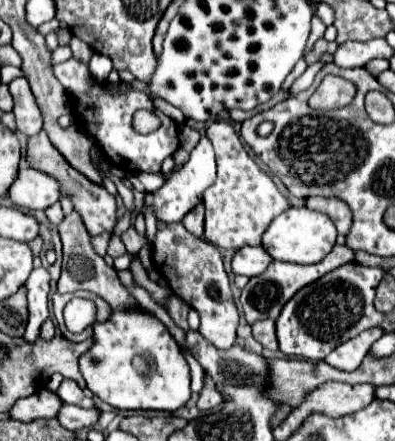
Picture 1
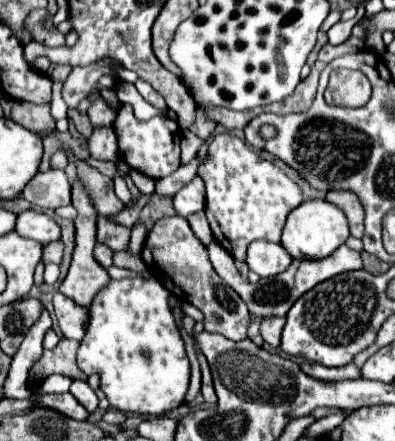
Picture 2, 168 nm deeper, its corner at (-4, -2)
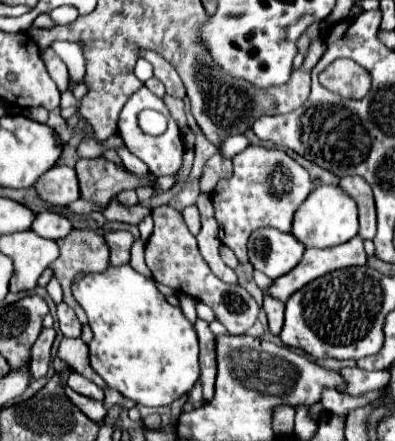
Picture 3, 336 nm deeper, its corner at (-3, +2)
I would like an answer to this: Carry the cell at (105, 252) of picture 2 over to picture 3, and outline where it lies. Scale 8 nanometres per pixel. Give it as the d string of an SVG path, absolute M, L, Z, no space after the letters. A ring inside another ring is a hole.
M73 229L57 243L61 255L51 265L51 269L57 273L61 283L63 301L75 311L82 325L88 324L85 312L73 297L71 285L79 273L95 273L109 267L109 245L105 243L103 235L91 229Z

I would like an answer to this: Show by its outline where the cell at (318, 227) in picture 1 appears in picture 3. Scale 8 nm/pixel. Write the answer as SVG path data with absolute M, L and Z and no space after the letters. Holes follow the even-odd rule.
M339 185L315 187L309 193L307 201L303 201L303 205L297 209L293 219L293 233L305 247L335 247L355 237L357 231L357 205L347 193L343 193L343 189L339 189Z

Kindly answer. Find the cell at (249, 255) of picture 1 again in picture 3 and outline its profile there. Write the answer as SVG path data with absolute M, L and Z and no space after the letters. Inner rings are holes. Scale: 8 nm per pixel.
M275 227L257 229L247 243L249 263L271 279L289 273L303 257L305 247L291 235Z

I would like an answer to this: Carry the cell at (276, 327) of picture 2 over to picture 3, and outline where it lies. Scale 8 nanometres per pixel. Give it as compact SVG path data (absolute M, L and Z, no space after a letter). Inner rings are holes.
M265 295L263 299L263 309L267 313L267 319L269 319L269 329L273 335L279 335L281 333L281 327L283 327L283 313L285 313L285 303L271 297L271 295Z

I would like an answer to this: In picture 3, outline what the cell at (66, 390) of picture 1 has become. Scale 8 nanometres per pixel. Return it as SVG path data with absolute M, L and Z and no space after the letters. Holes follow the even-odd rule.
M71 371L69 379L67 379L67 385L69 385L73 391L77 391L77 393L81 393L81 395L85 395L85 397L103 399L103 389L97 387L97 385L95 385L93 381L89 381L87 377L75 373L75 371Z

